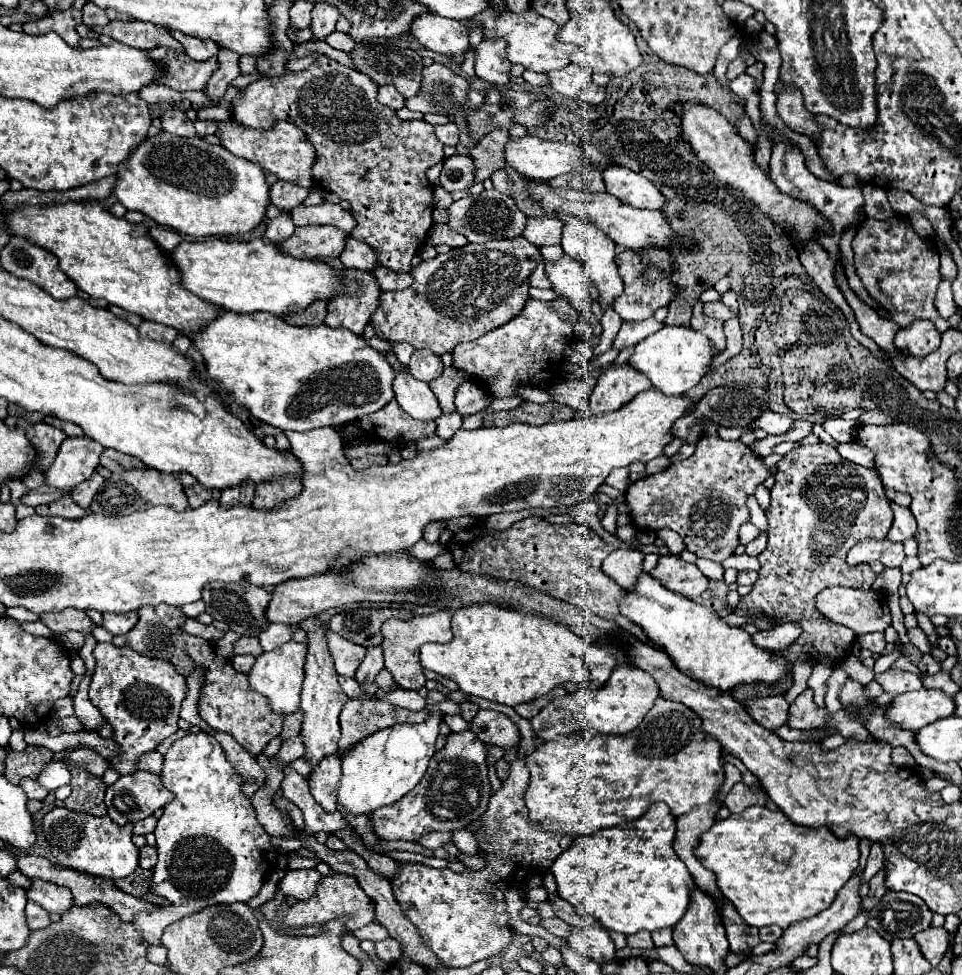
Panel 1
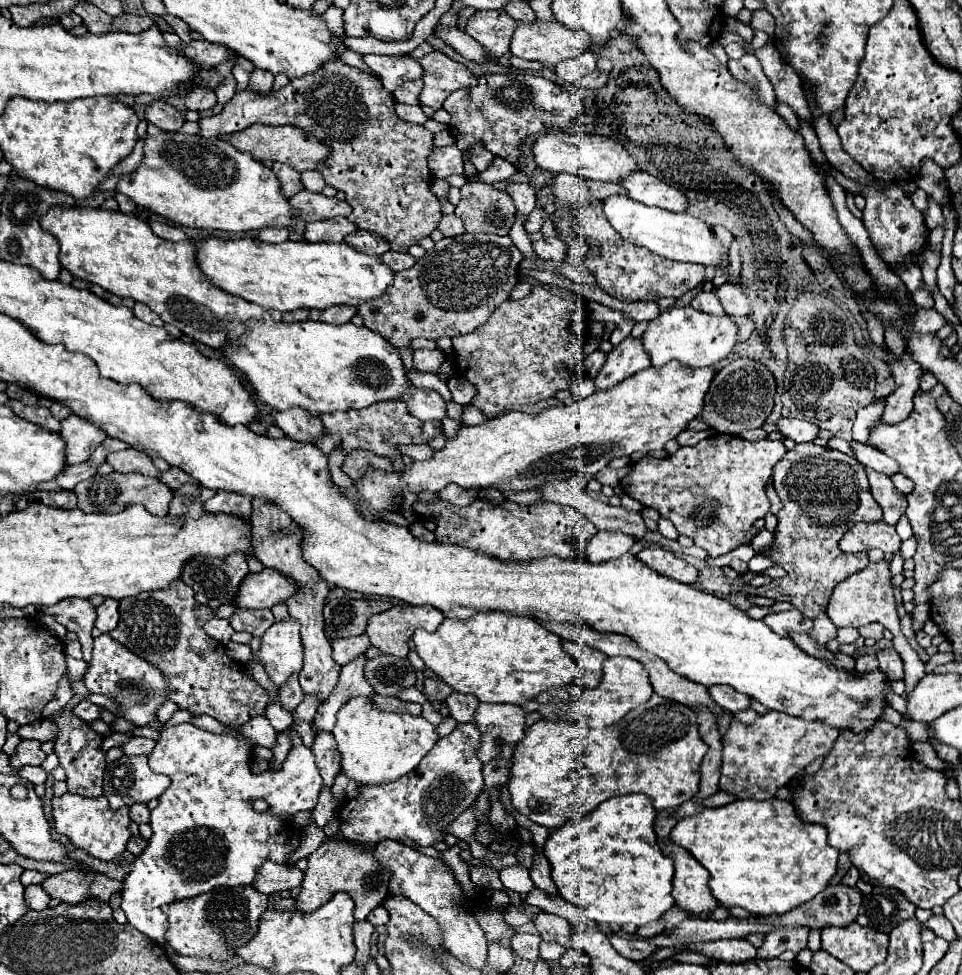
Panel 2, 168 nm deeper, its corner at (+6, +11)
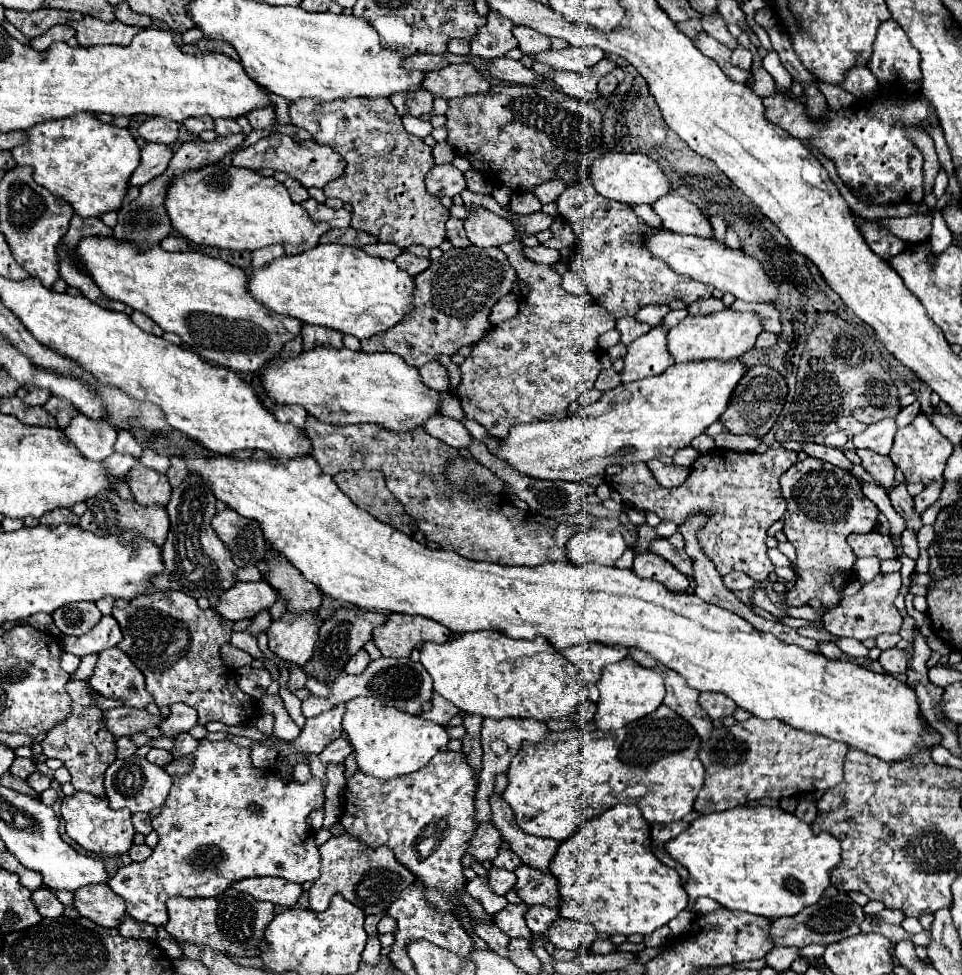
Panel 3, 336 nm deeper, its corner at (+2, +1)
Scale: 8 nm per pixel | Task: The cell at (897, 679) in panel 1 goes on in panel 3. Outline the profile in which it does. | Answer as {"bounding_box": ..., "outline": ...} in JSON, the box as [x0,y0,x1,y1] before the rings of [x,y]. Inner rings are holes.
{"bounding_box":[879,648,907,676],"outline":[[[891,648],[891,650],[881,652],[879,662],[885,668],[885,672],[887,674],[893,674],[893,676],[903,674],[907,670],[907,656],[905,656],[903,650],[897,650],[897,648]]]}

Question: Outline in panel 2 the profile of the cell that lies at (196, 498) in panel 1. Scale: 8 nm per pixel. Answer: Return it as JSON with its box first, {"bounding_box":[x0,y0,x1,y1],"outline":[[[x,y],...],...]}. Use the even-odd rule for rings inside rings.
{"bounding_box":[159,466,191,488],"outline":[[[171,466],[167,472],[163,472],[161,474],[161,478],[159,478],[163,484],[167,484],[169,488],[179,488],[181,484],[185,484],[185,482],[189,482],[191,480],[191,476],[187,476],[187,472],[183,472],[181,468],[175,468],[175,466]]]}

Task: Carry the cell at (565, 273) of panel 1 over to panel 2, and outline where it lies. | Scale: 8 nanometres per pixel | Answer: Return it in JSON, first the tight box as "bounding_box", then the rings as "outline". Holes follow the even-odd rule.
{"bounding_box":[533,236,567,260],"outline":[[[557,236],[541,238],[541,240],[533,242],[533,250],[543,260],[565,260],[567,258],[567,244],[563,240],[559,240]]]}

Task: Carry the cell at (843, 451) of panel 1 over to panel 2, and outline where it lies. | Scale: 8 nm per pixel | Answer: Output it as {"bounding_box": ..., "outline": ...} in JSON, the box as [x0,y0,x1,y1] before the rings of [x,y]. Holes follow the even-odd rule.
{"bounding_box":[853,442,899,476],"outline":[[[853,442],[853,450],[855,450],[857,460],[859,460],[865,468],[873,468],[873,470],[883,472],[883,474],[887,474],[887,476],[893,476],[893,474],[899,472],[899,464],[895,464],[895,460],[887,458],[883,452],[879,452],[879,450],[871,448],[871,446]]]}

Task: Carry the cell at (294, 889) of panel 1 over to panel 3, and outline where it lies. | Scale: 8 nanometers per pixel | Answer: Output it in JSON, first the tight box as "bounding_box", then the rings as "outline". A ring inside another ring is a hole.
{"bounding_box":[233,878,303,908],"outline":[[[245,878],[243,882],[235,882],[233,888],[245,894],[251,894],[257,900],[273,902],[287,908],[297,904],[303,892],[299,884],[291,884],[285,878]]]}

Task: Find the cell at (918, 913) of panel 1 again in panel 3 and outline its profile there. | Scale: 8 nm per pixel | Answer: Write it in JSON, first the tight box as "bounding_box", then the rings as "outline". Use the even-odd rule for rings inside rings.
{"bounding_box":[861,910,907,944],"outline":[[[881,910],[879,914],[867,914],[861,932],[875,932],[885,938],[889,938],[893,944],[907,938],[907,932],[901,928],[901,922],[905,920],[905,914],[901,910]]]}

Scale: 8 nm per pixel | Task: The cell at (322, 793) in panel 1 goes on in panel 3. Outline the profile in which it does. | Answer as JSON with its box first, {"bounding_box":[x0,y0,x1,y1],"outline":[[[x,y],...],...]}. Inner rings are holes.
{"bounding_box":[319,736,351,766],"outline":[[[341,736],[341,738],[333,740],[333,742],[319,754],[319,760],[323,762],[323,766],[343,764],[349,754],[351,754],[351,746],[349,746],[349,742]]]}

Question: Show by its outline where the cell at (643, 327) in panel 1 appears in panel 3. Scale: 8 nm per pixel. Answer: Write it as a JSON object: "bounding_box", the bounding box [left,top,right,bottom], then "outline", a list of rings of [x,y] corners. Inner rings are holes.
{"bounding_box":[635,304,669,326],"outline":[[[653,304],[653,306],[645,306],[643,310],[639,310],[639,312],[635,314],[635,318],[637,318],[639,322],[649,324],[649,326],[657,326],[667,312],[669,312],[669,306],[665,306],[665,304]]]}

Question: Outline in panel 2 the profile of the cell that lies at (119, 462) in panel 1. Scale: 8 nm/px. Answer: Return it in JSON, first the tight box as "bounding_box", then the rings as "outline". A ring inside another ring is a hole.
{"bounding_box":[107,448,159,478],"outline":[[[127,448],[121,452],[113,452],[107,456],[107,462],[117,470],[117,472],[139,472],[143,476],[151,476],[157,478],[159,470],[153,466],[151,458],[145,452],[139,452],[135,448]]]}

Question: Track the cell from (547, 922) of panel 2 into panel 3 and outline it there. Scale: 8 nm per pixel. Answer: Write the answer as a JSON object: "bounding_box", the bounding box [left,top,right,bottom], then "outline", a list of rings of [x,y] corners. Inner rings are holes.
{"bounding_box":[525,906,561,938],"outline":[[[533,906],[525,914],[529,930],[537,936],[543,936],[543,938],[547,936],[547,930],[551,928],[551,922],[557,922],[559,918],[561,918],[559,910],[557,908],[547,908],[547,906]]]}

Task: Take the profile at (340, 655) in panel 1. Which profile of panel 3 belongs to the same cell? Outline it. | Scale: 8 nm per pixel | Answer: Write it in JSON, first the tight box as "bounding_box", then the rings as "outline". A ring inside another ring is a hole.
{"bounding_box":[345,650,369,674],"outline":[[[359,650],[355,656],[349,658],[349,662],[345,664],[345,672],[347,674],[361,674],[367,666],[369,666],[369,654],[365,650]]]}

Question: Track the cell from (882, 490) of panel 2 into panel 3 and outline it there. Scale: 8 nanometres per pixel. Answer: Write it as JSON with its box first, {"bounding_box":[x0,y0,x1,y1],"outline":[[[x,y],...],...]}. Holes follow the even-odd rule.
{"bounding_box":[857,450,895,488],"outline":[[[857,450],[857,456],[861,458],[861,466],[869,472],[869,476],[881,486],[881,488],[889,488],[893,484],[893,474],[895,474],[895,466],[891,462],[889,456],[881,456],[875,454],[873,450]]]}

